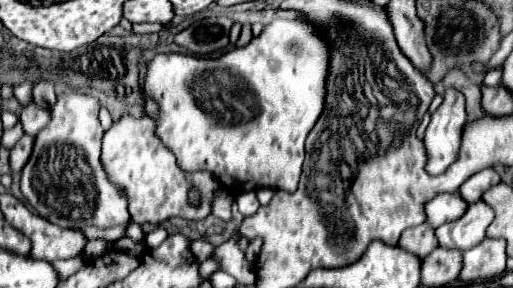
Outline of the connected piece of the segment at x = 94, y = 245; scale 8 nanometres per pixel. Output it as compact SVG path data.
M93 239L87 243L87 249L83 251L85 257L97 257L97 255L103 255L107 251L109 243L105 239Z

